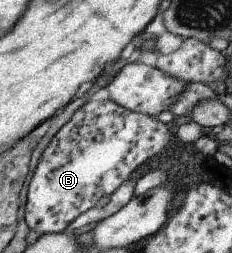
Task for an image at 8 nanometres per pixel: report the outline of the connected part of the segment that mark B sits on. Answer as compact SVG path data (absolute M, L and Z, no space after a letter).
M111 98L87 100L53 135L41 153L28 181L24 221L29 230L40 234L62 232L78 215L93 208L101 197L111 195L121 182L141 163L153 155L161 155L172 139L170 129L151 116L129 111Z

